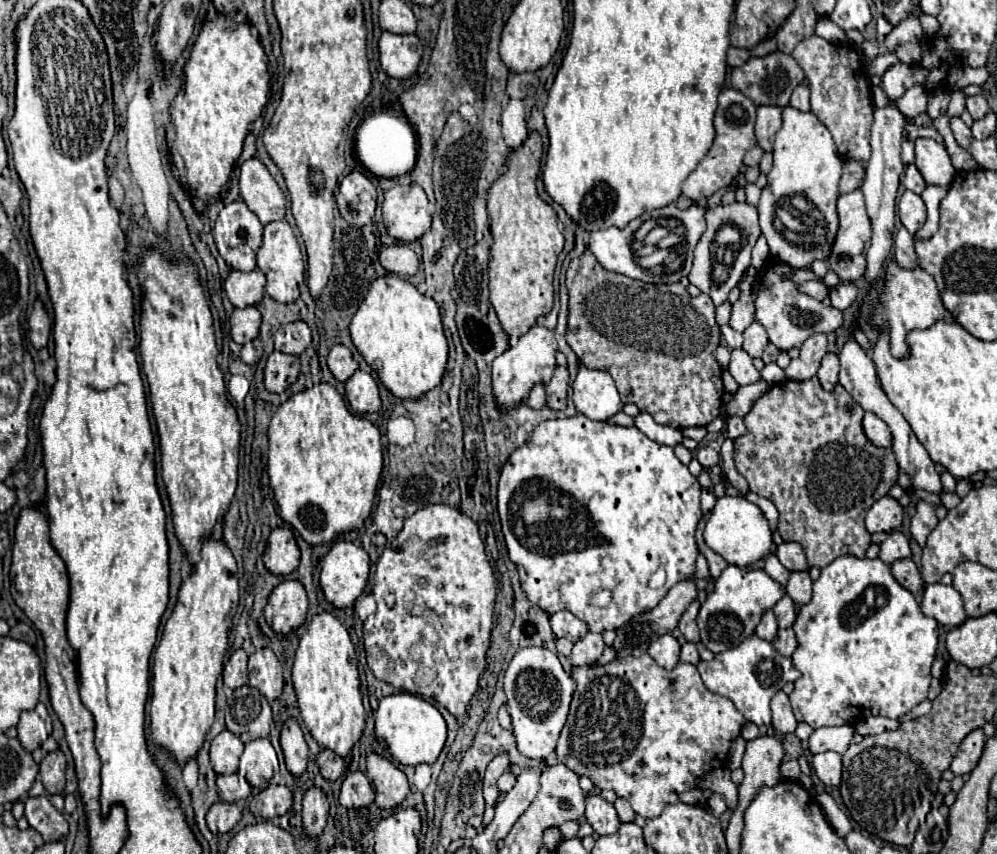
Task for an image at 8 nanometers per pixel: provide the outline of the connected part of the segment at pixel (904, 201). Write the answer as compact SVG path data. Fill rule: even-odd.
M906 191L898 201L898 215L902 225L914 235L926 221L926 205L920 195Z

